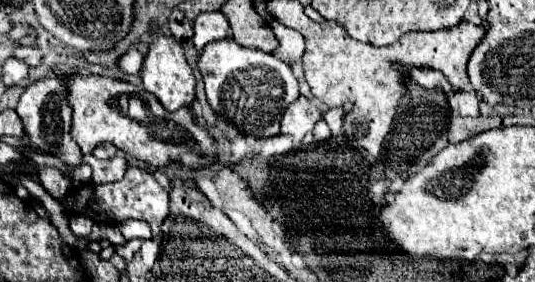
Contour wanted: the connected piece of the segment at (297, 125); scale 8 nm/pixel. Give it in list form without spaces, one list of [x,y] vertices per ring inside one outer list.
[[[303,95],[289,105],[281,117],[281,133],[295,138],[297,145],[301,144],[307,133],[311,133],[313,125],[319,121],[321,113],[313,107]]]

